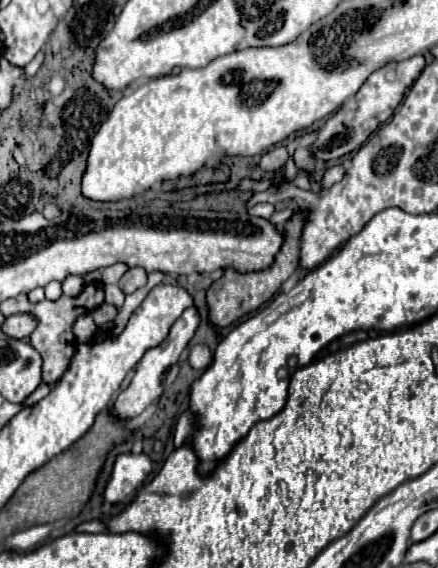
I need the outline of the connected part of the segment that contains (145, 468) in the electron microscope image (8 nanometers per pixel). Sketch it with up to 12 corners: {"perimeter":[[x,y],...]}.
{"perimeter":[[122,453],[104,487],[104,499],[118,503],[150,475],[146,453]]}

